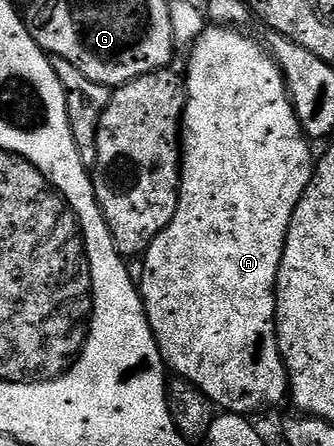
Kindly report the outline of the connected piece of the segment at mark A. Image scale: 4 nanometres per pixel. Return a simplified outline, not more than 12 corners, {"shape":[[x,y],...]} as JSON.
{"shape":[[190,48],[180,202],[144,253],[163,363],[254,417],[316,166],[273,54]]}

